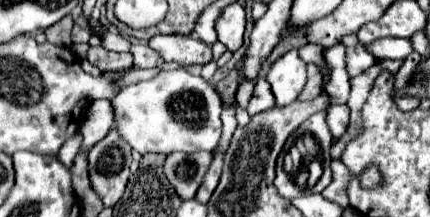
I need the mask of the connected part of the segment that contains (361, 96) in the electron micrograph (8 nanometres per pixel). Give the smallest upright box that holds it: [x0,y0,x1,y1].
[330,60,403,160]

